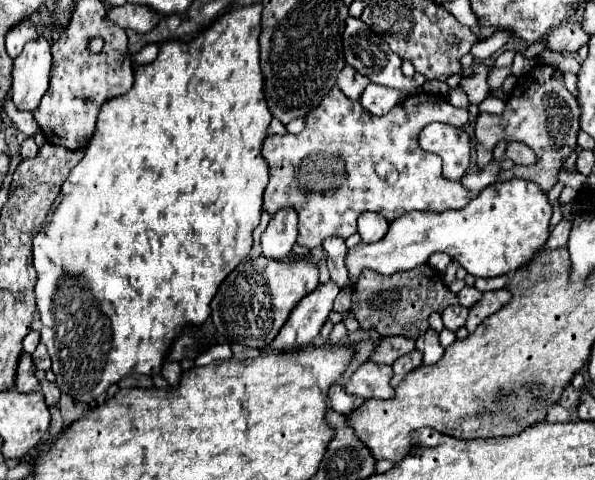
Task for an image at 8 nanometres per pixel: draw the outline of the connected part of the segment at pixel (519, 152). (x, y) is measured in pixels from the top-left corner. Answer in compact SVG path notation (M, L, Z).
M509 143L507 157L513 163L537 163L537 155L533 155L533 151L523 143Z

